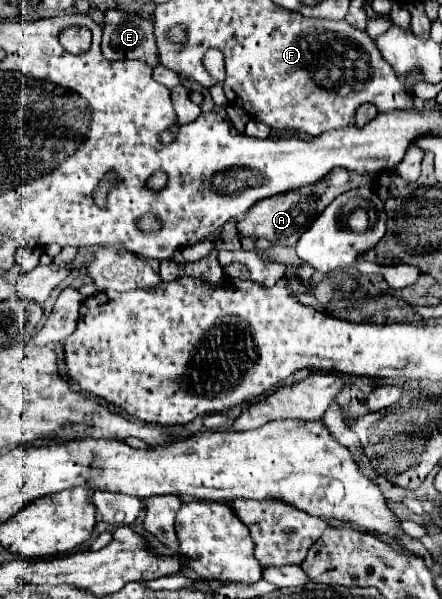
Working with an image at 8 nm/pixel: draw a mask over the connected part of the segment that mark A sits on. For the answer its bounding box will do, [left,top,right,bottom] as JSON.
[237,172,377,246]

